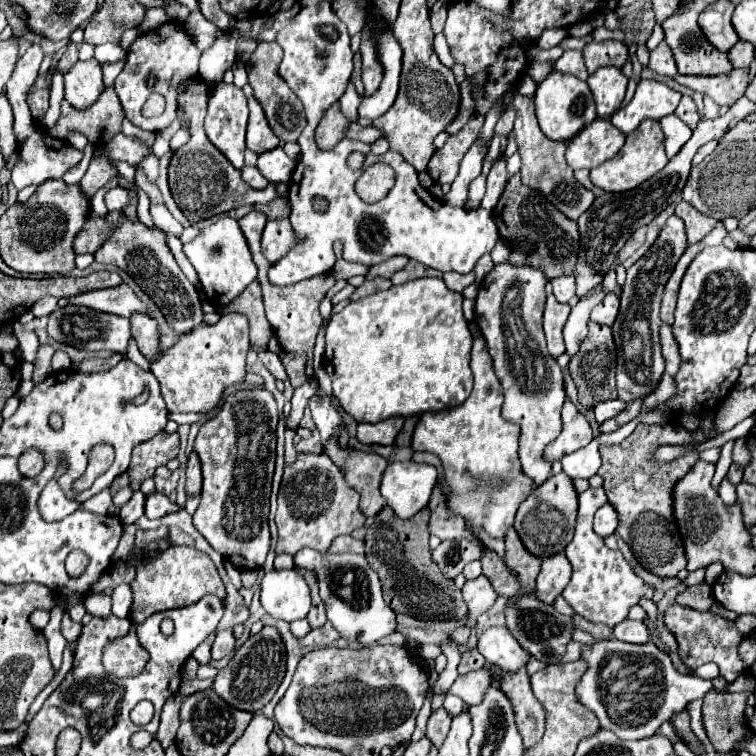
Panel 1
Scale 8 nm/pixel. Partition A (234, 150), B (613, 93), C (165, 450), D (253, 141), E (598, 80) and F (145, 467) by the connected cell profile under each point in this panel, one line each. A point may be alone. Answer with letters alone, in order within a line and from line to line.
A
B E
C F
D

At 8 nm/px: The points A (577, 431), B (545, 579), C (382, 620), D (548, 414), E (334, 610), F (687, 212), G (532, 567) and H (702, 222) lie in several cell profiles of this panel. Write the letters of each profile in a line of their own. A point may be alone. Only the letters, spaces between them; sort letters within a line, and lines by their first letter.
A
B
C E
D
F H
G

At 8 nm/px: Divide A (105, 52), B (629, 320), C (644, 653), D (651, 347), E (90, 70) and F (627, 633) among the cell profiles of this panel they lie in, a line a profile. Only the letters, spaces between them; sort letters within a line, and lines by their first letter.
A
B D
C
E
F

